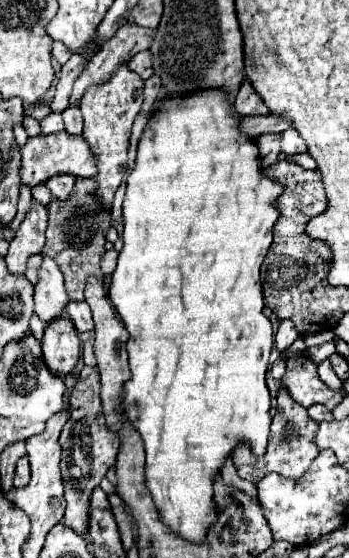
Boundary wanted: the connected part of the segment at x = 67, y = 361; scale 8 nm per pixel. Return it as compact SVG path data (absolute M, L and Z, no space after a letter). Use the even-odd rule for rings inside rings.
M65 317L49 323L45 327L41 351L51 373L59 377L69 375L79 361L79 337L73 323Z

